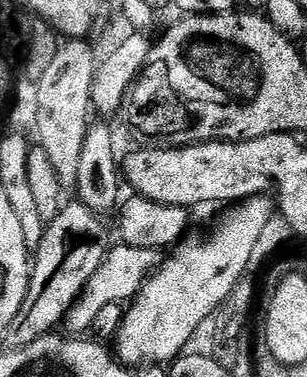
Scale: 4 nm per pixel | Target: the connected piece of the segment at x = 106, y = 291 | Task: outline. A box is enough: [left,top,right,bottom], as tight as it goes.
[65,244,164,336]

